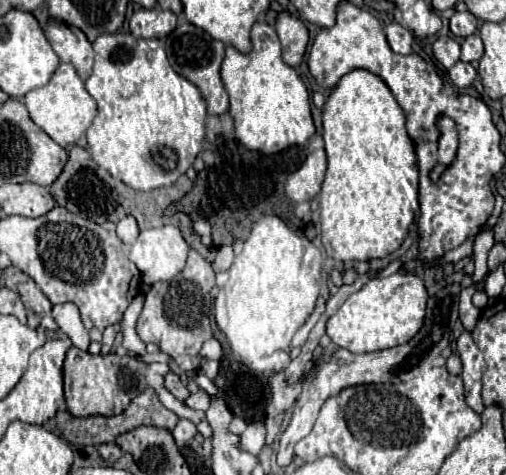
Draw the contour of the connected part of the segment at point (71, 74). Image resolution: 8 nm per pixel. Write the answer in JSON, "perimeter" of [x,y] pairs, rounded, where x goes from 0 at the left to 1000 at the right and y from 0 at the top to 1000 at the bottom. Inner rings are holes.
{"perimeter":[[[121,133],[113,141],[105,166],[89,183],[57,192],[45,204],[45,217],[49,217],[65,259],[77,263],[121,309],[148,305],[160,293],[160,284],[176,272],[180,255],[192,242],[188,208],[172,196],[164,171],[156,166],[156,158],[148,154],[148,145],[136,133]]]}

